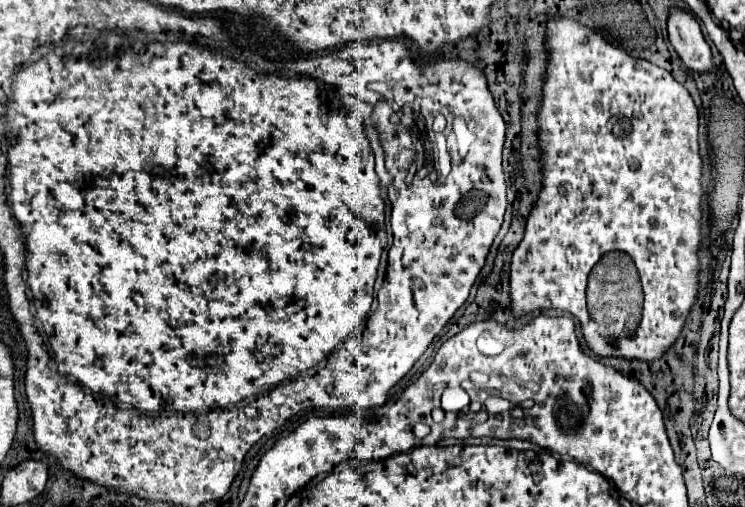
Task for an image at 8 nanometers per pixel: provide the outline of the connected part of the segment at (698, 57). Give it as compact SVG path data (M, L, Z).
M672 8L668 18L668 36L670 44L678 52L684 66L692 72L706 74L714 68L712 52L708 42L704 40L698 22L692 18L692 14Z

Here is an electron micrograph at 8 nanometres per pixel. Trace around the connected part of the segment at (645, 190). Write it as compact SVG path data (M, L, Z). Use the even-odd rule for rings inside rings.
M556 18L548 24L548 40L546 48L550 52L550 62L548 62L548 74L546 74L546 84L544 84L544 94L542 94L542 110L540 110L540 148L542 148L542 158L544 158L544 180L542 180L542 192L538 194L538 200L526 220L526 234L518 248L512 254L512 266L510 266L510 298L512 298L512 310L516 314L524 314L528 310L536 308L562 308L574 314L584 332L584 340L588 346L598 354L598 356L622 356L626 360L646 360L652 362L660 358L678 338L684 320L696 302L698 294L698 244L700 244L700 196L702 196L702 186L700 186L700 168L702 168L702 158L698 154L698 110L694 106L694 100L690 98L688 90L678 84L670 72L646 62L632 58L624 50L614 48L610 42L606 42L600 34L592 32L586 26L580 26L578 22L570 18ZM610 250L620 250L626 252L640 274L642 288L644 288L644 308L642 308L642 320L636 328L636 332L628 338L602 338L596 332L596 326L592 324L592 318L588 314L586 301L586 288L588 284L588 274L594 268L594 264L608 254Z

